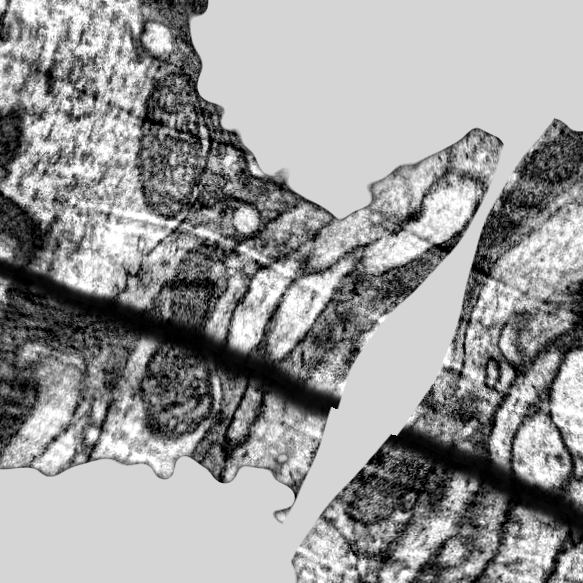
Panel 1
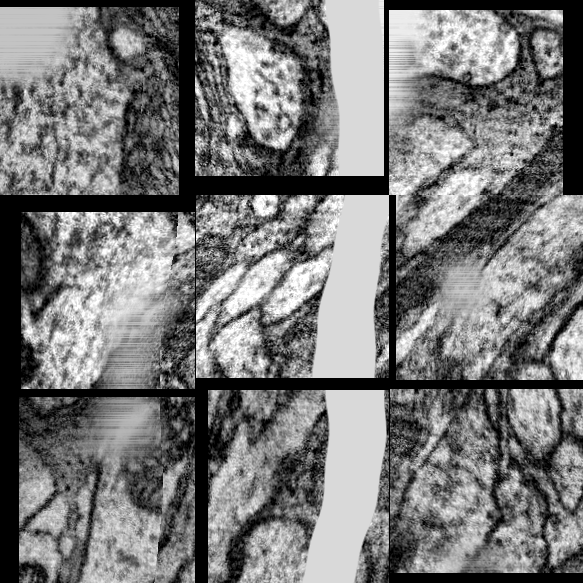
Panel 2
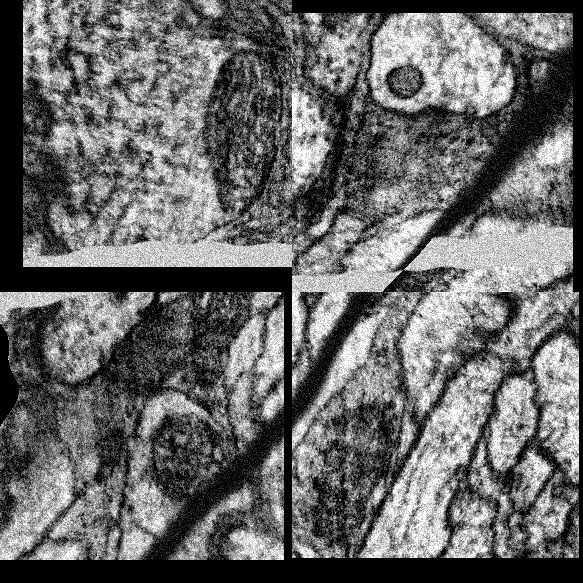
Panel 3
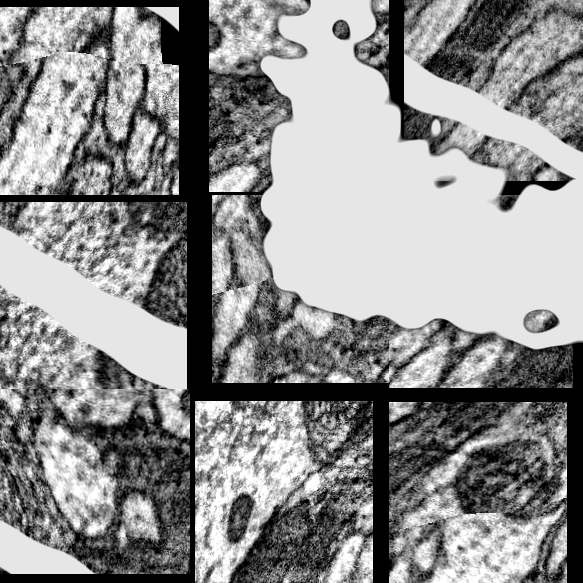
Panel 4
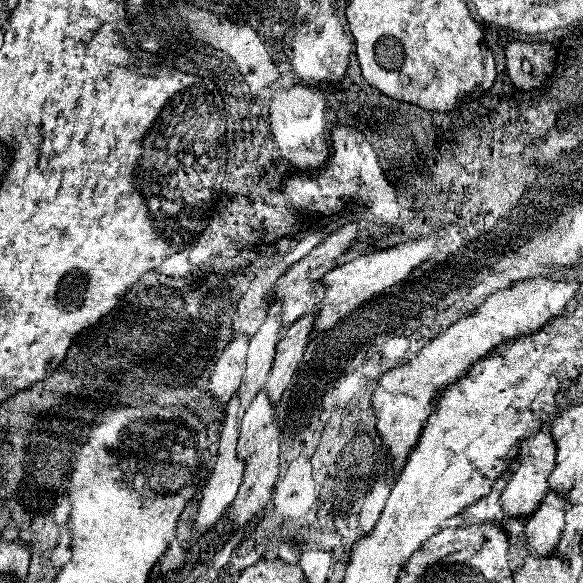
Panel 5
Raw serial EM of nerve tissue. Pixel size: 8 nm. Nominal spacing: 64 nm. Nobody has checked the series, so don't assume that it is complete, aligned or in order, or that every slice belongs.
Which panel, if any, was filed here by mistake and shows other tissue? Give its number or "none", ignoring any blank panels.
none

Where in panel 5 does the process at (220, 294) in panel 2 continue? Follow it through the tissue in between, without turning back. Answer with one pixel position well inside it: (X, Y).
(230, 373)

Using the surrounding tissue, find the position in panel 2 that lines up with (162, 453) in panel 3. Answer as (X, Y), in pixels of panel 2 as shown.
(129, 469)

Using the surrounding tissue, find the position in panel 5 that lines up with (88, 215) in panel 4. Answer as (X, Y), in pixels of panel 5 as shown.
(87, 19)

